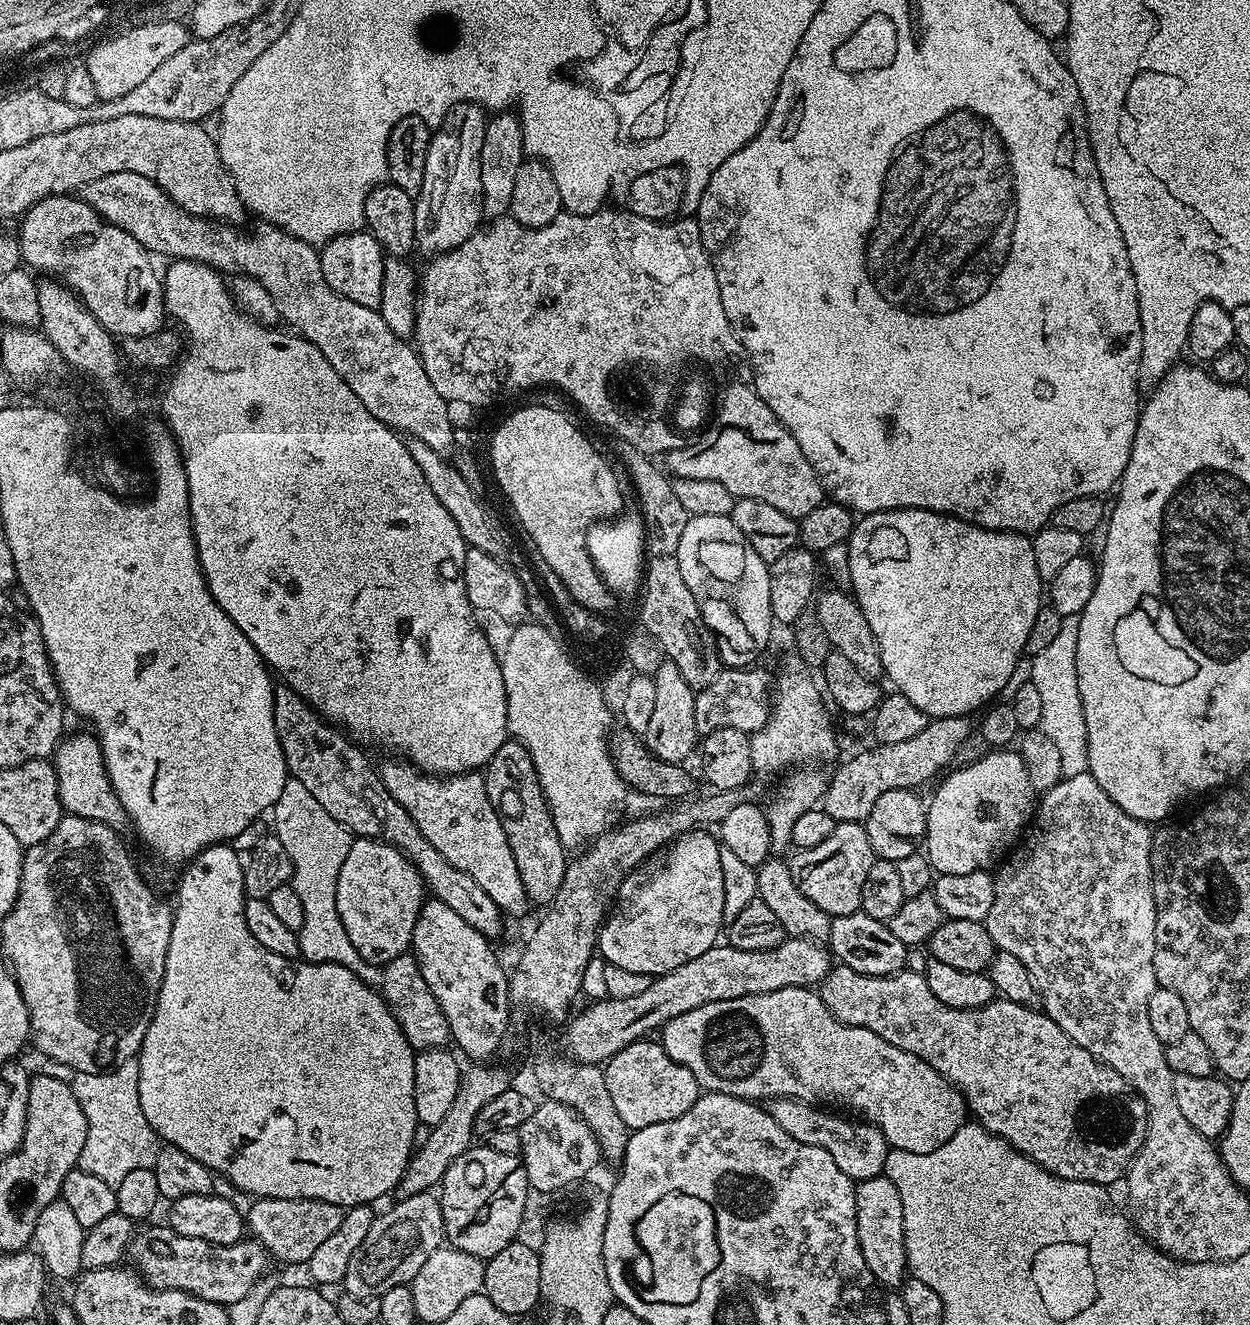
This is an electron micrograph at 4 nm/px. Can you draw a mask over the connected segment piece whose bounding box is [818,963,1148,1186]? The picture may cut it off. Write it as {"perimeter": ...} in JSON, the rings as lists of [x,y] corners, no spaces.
{"perimeter":[[[837,963],[831,971],[826,974],[826,978],[818,985],[818,991],[822,1002],[830,1010],[830,1014],[836,1020],[842,1021],[843,1024],[849,1024],[855,1028],[865,1028],[878,1038],[886,1038],[890,1046],[898,1046],[898,1050],[906,1050],[922,1062],[934,1066],[942,1078],[946,1078],[954,1087],[964,1096],[965,1103],[973,1109],[980,1108],[974,1112],[975,1123],[983,1126],[987,1132],[993,1132],[995,1136],[1000,1136],[1015,1152],[1021,1152],[1026,1158],[1030,1158],[1035,1164],[1041,1164],[1048,1172],[1054,1173],[1055,1176],[1066,1178],[1067,1180],[1085,1180],[1095,1184],[1112,1186],[1115,1180],[1123,1181],[1125,1179],[1128,1167],[1132,1164],[1132,1159],[1138,1154],[1138,1150],[1144,1141],[1146,1132],[1146,1104],[1136,1093],[1136,1089],[1122,1078],[1110,1066],[1106,1066],[1101,1060],[1096,1060],[1094,1054],[1090,1054],[1078,1042],[1071,1040],[1058,1025],[1045,1016],[1043,1011],[1026,1004],[1015,1004],[1003,998],[991,1000],[984,1008],[948,1008],[938,998],[934,998],[934,993],[930,991],[930,986],[926,982],[923,972],[909,972],[907,970],[896,972],[893,976],[871,976],[870,974],[858,974],[858,970],[850,970],[850,966]]]}

